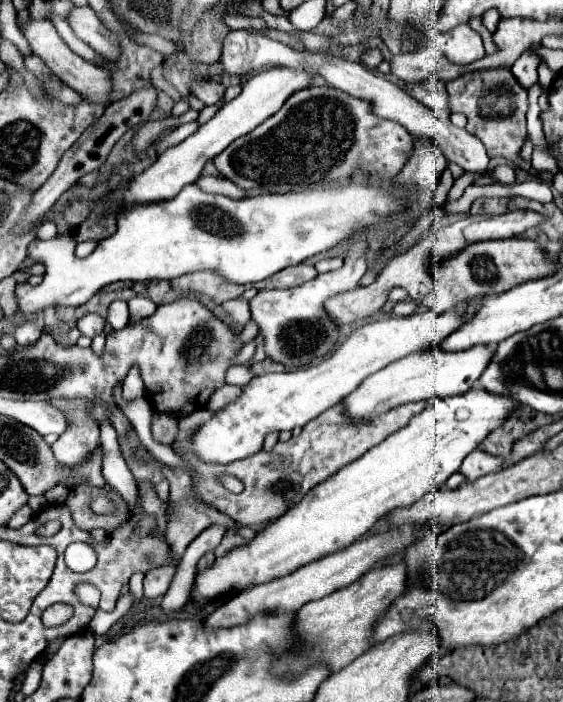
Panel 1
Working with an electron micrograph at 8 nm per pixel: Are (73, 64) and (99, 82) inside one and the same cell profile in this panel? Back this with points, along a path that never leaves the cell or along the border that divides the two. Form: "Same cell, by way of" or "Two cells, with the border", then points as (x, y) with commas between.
Same cell, by way of (84, 78)

